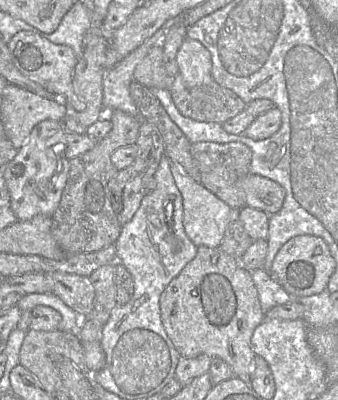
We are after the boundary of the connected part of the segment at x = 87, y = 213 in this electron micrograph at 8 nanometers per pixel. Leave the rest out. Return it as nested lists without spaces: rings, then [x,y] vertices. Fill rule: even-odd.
[[[111,110],[106,116],[112,123],[111,131],[104,139],[97,141],[93,149],[70,160],[67,184],[52,216],[52,235],[66,256],[100,251],[114,245],[120,235],[122,226],[108,193],[108,183],[118,173],[111,156],[117,149],[135,144],[141,118],[121,110]]]

